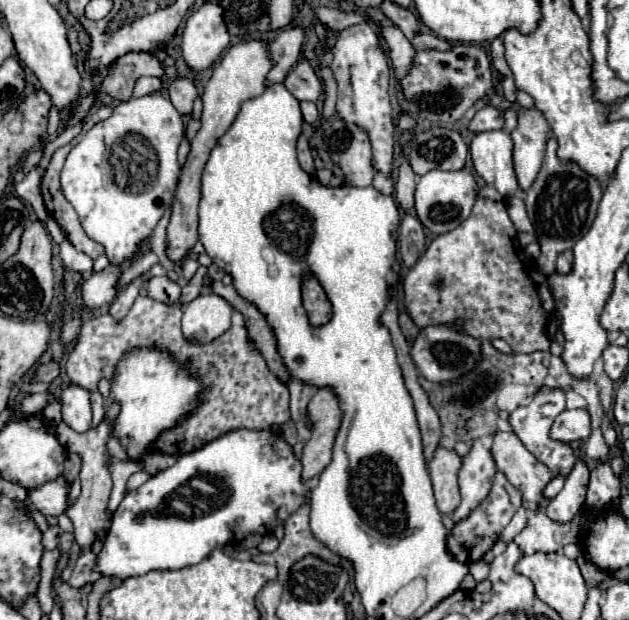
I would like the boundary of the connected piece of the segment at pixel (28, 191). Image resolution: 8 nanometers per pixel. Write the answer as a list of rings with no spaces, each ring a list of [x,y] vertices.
[[[26,176],[22,182],[16,184],[16,194],[36,210],[40,222],[46,222],[50,214],[44,206],[44,200],[40,198],[40,180],[42,176]]]

